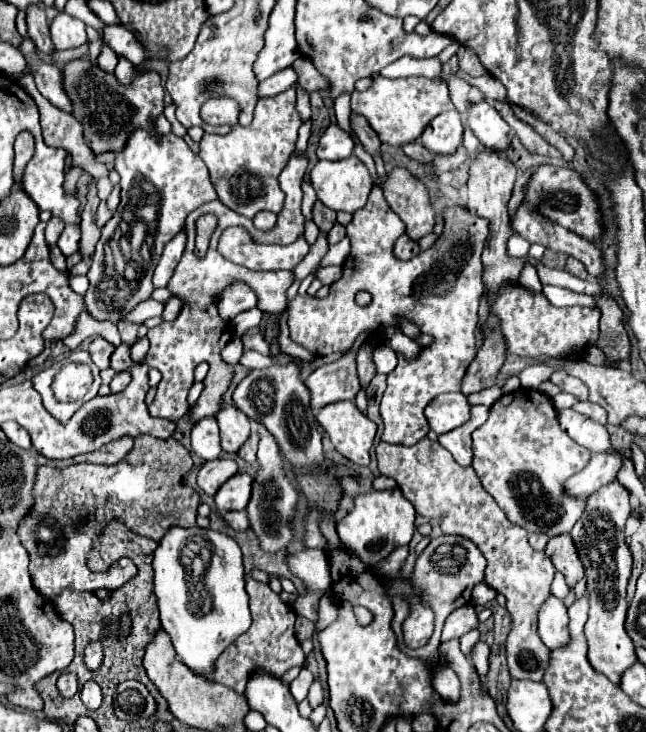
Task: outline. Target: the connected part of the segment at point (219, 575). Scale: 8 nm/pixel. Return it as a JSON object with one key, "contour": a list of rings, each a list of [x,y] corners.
{"contour":[[[168,528],[158,548],[154,550],[154,594],[158,598],[160,622],[162,628],[170,634],[172,644],[176,648],[178,658],[196,674],[208,674],[218,654],[230,646],[240,634],[244,634],[250,624],[250,610],[248,610],[248,594],[244,590],[244,566],[242,566],[242,552],[240,546],[226,534],[216,532],[212,528]]]}

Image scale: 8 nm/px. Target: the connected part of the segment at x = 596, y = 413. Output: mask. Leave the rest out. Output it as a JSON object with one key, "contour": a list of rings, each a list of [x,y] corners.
{"contour":[[[588,400],[586,402],[578,402],[572,408],[576,412],[580,412],[580,414],[584,414],[584,416],[596,420],[598,424],[606,424],[606,410],[602,406],[598,406],[598,404],[594,404],[594,402],[588,402]]]}

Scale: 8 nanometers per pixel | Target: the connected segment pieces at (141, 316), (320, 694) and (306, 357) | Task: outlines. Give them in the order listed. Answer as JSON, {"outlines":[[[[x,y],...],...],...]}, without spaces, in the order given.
{"outlines":[[[[144,300],[140,302],[132,312],[122,316],[122,322],[132,322],[132,324],[144,324],[144,320],[152,318],[152,316],[160,316],[164,310],[162,302],[156,300]]],[[[316,678],[313,681],[307,699],[310,702],[310,706],[312,707],[312,709],[314,709],[323,702],[324,692],[319,678]]],[[[287,307],[281,313],[280,316],[281,317],[279,319],[278,341],[279,341],[282,352],[298,357],[302,359],[303,361],[307,361],[307,362],[312,361],[315,358],[315,356],[312,353],[308,352],[306,349],[302,348],[302,346],[291,341],[289,337],[289,329],[287,325],[287,318],[288,318]]]]}

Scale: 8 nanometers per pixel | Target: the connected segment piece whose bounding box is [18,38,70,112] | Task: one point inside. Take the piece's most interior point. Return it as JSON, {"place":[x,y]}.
{"place":[48,78]}

